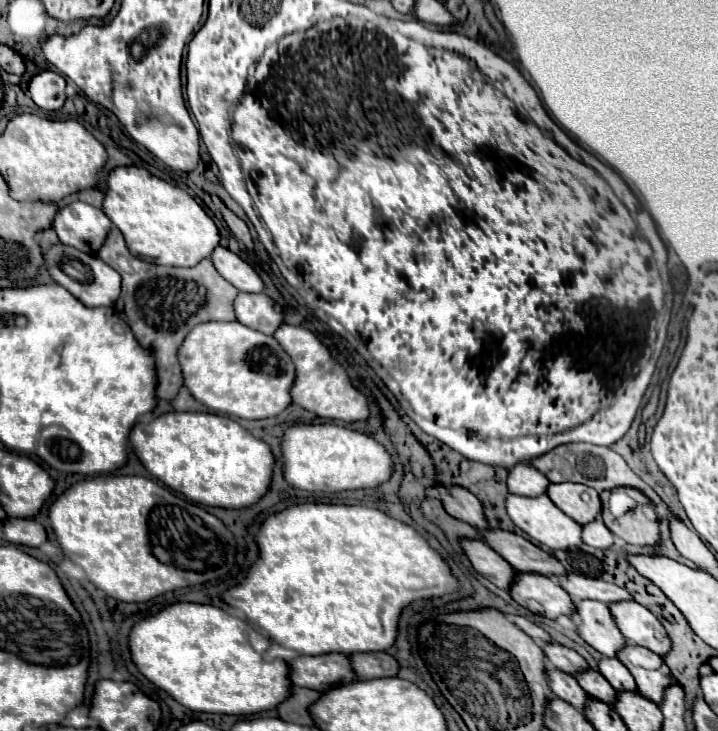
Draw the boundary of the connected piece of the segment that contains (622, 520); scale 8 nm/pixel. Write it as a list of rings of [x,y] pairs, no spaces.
[[[604,499],[604,513],[602,519],[606,527],[618,535],[620,539],[632,543],[632,545],[642,545],[642,547],[656,547],[660,543],[660,523],[638,523],[638,513],[646,513],[646,509],[652,509],[650,519],[654,519],[654,505],[652,503],[642,503],[634,511],[628,511],[622,517],[614,517],[608,511],[608,499]]]

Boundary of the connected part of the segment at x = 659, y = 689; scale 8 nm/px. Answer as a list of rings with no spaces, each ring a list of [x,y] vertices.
[[[628,643],[620,651],[618,659],[634,675],[640,693],[644,697],[648,697],[650,701],[654,701],[654,703],[662,703],[666,687],[676,683],[674,677],[670,675],[670,669],[668,669],[666,661],[660,655],[652,653],[650,649]]]

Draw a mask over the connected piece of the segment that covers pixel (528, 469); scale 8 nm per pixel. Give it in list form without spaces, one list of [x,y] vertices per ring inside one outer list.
[[[520,463],[508,473],[508,489],[514,495],[526,495],[526,497],[538,497],[548,491],[548,477],[544,473],[536,471],[530,463]]]

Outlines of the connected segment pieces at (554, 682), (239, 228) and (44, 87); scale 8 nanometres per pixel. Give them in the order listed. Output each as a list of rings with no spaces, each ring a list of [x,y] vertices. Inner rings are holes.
[[[548,665],[548,671],[546,671],[546,673],[548,673],[548,677],[550,677],[548,683],[550,683],[554,695],[560,697],[560,699],[564,699],[564,701],[568,701],[572,707],[584,711],[586,703],[588,703],[592,697],[588,697],[588,693],[584,693],[584,689],[578,685],[578,681],[572,679],[570,675],[554,669],[552,665]]]
[[[224,203],[220,205],[220,211],[222,211],[222,217],[224,217],[226,225],[228,225],[230,231],[234,233],[234,237],[242,243],[242,247],[244,247],[244,249],[252,249],[252,237],[250,237],[248,225],[246,225],[238,215],[234,215]]]
[[[42,71],[28,85],[30,99],[44,111],[60,109],[66,101],[66,79],[54,71]]]

